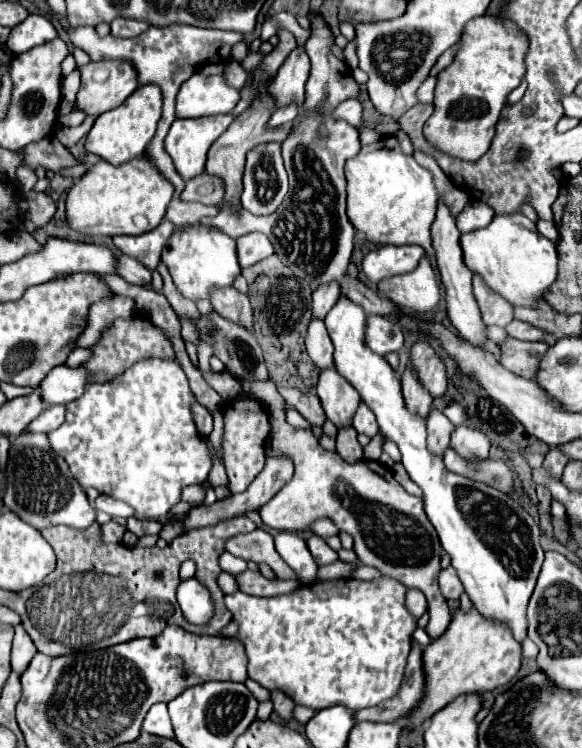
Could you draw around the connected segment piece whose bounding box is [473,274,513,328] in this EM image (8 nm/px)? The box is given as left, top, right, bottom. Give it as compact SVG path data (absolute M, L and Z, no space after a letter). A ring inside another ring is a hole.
M477 274L473 276L473 296L481 310L481 318L487 326L495 324L495 326L505 328L505 324L509 324L509 320L513 320L511 304L501 300L501 296L497 296L495 292L489 292L489 288L485 288L483 280Z

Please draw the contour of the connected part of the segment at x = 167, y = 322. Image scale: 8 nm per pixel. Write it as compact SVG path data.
M103 274L99 278L105 284L109 284L107 288L111 292L133 298L139 312L145 312L145 316L151 318L157 326L161 326L161 330L167 330L171 334L171 338L175 340L175 352L185 352L185 344L181 338L181 324L179 324L175 310L171 308L171 304L167 302L165 296L151 292L151 290L145 290L143 286L131 286L125 280L121 280L121 276L115 276L115 274Z

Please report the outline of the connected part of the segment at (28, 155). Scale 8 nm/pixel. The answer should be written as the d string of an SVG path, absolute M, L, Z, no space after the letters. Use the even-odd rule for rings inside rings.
M47 136L41 138L39 142L33 142L29 146L25 146L25 164L29 164L31 168L43 166L47 170L59 172L63 168L71 168L81 164L81 160L77 160L55 136Z

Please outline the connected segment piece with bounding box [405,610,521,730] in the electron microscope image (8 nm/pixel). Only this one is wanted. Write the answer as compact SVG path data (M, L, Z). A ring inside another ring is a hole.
M457 610L447 632L433 640L423 650L423 672L425 672L425 698L405 718L405 728L415 730L431 720L433 714L443 710L451 700L461 694L487 692L509 684L521 666L521 644L513 640L509 628L483 620L475 610L463 614Z

